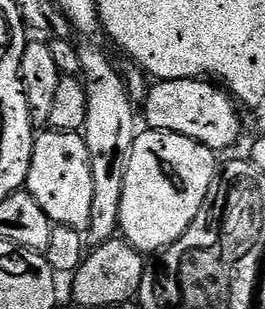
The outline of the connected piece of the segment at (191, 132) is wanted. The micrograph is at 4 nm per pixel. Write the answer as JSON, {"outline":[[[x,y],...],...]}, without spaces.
{"outline":[[[165,79],[149,86],[142,105],[151,130],[178,132],[215,151],[230,148],[240,137],[242,123],[231,94],[209,80]]]}

